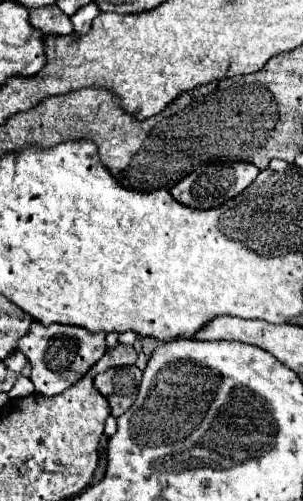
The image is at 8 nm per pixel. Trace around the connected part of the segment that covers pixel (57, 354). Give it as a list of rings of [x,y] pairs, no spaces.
[[[32,322],[26,336],[22,336],[16,344],[32,364],[32,384],[36,392],[42,396],[56,396],[72,386],[80,376],[88,372],[92,364],[96,364],[106,352],[106,332],[90,332],[80,326],[66,326],[66,324],[50,324],[48,328],[40,322]]]

